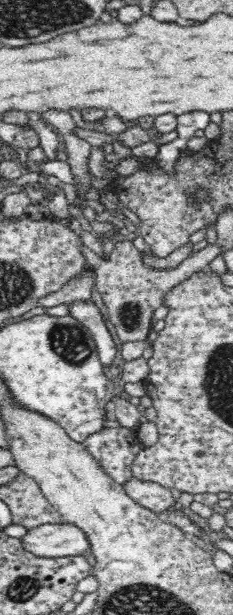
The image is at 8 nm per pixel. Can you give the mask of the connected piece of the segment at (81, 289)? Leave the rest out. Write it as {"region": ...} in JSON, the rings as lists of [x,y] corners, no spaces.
{"region":[[[87,270],[81,275],[81,278],[70,280],[59,292],[40,298],[38,305],[44,305],[48,308],[61,303],[70,305],[76,302],[86,302],[90,299],[94,279],[94,272]]]}

